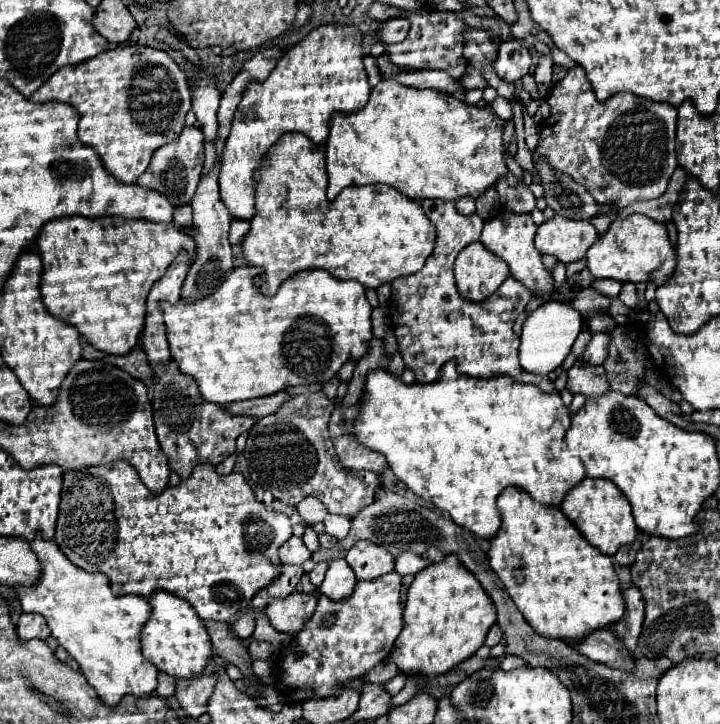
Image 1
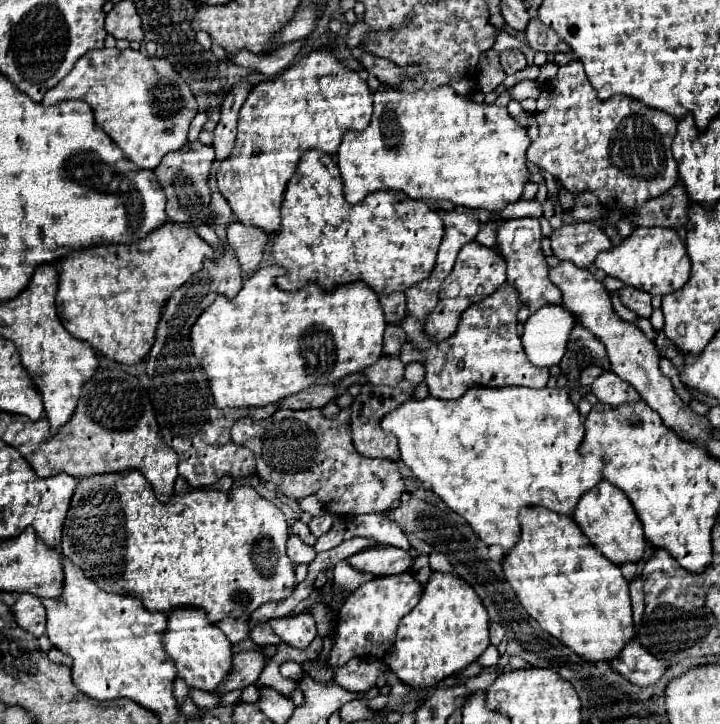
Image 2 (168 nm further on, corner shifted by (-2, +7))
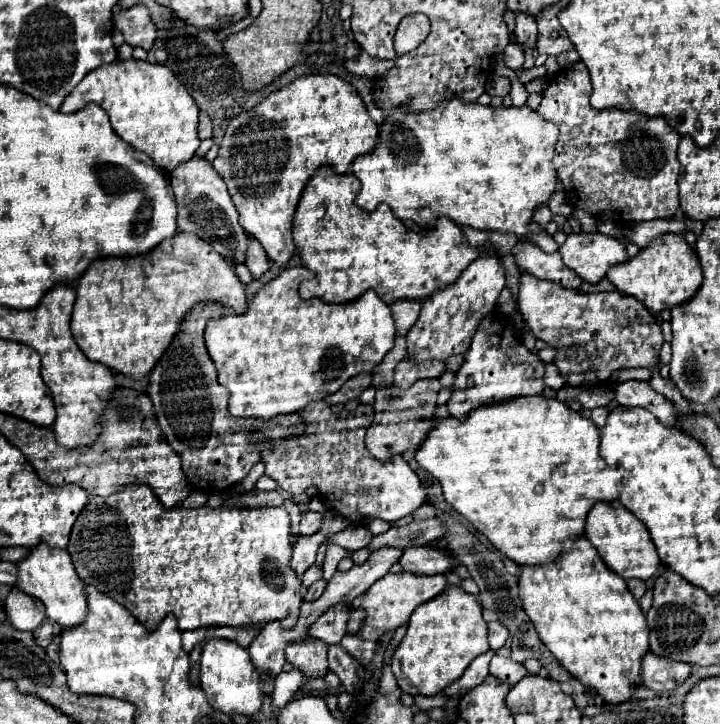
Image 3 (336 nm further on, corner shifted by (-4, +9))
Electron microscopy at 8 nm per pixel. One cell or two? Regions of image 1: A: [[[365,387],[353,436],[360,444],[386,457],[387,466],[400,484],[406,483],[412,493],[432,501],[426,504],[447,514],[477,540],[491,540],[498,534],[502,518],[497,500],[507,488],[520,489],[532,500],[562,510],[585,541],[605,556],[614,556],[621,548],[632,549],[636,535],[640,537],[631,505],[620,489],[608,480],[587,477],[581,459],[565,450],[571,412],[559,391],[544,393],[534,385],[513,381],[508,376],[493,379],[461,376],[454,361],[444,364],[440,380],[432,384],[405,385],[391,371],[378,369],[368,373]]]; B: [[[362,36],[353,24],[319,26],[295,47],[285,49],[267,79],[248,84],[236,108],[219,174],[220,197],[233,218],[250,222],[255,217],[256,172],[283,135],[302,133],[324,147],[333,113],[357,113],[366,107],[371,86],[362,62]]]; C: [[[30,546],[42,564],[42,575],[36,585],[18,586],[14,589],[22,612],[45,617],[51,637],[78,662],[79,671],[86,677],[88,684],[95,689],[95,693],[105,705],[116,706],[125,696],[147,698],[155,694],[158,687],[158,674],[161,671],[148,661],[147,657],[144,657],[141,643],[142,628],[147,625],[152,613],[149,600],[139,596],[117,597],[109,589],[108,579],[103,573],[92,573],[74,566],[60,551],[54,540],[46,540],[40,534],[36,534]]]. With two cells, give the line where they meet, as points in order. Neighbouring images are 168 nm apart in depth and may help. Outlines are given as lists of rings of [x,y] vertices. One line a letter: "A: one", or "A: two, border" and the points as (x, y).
A: two, border (586, 475), (561, 500), (559, 508)
B: one
C: one

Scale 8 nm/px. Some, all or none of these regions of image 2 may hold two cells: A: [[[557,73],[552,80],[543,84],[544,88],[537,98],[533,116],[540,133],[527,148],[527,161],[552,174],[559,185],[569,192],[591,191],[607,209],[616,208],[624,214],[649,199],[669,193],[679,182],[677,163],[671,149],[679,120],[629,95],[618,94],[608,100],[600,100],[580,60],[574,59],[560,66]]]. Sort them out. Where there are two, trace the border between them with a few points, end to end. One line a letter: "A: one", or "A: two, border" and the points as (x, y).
A: one

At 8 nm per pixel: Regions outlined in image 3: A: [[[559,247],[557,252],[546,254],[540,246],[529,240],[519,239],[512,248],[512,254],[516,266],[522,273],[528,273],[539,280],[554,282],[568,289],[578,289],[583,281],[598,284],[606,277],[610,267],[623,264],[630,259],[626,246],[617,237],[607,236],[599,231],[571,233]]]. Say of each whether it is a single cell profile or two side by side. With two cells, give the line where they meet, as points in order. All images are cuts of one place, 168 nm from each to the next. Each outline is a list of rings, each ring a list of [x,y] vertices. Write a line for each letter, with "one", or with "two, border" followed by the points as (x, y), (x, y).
A: two, border (558, 251), (560, 259), (582, 281)

